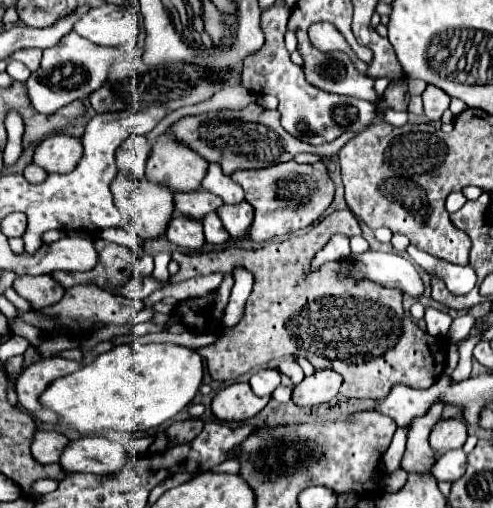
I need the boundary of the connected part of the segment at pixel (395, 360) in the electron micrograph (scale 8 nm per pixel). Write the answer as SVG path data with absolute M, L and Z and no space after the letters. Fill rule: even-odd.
M349 210L329 214L303 236L295 236L279 244L269 242L265 248L255 252L241 248L173 252L173 260L179 262L181 268L179 274L171 276L173 284L213 272L225 274L223 284L213 294L183 300L177 310L183 324L193 332L223 332L223 338L215 344L197 350L207 360L213 380L235 380L273 358L301 354L315 368L331 368L339 372L343 376L341 394L347 398L381 400L395 382L403 382L411 388L427 388L435 384L445 370L447 346L435 346L435 352L429 352L431 336L403 312L403 294L397 288L385 288L373 282L355 284L351 278L341 280L335 274L337 262L329 262L319 272L301 278L307 272L311 258L337 232L345 236L361 234L359 222ZM237 264L253 272L255 286L247 300L243 320L235 328L223 328L221 320L233 288L233 268Z

